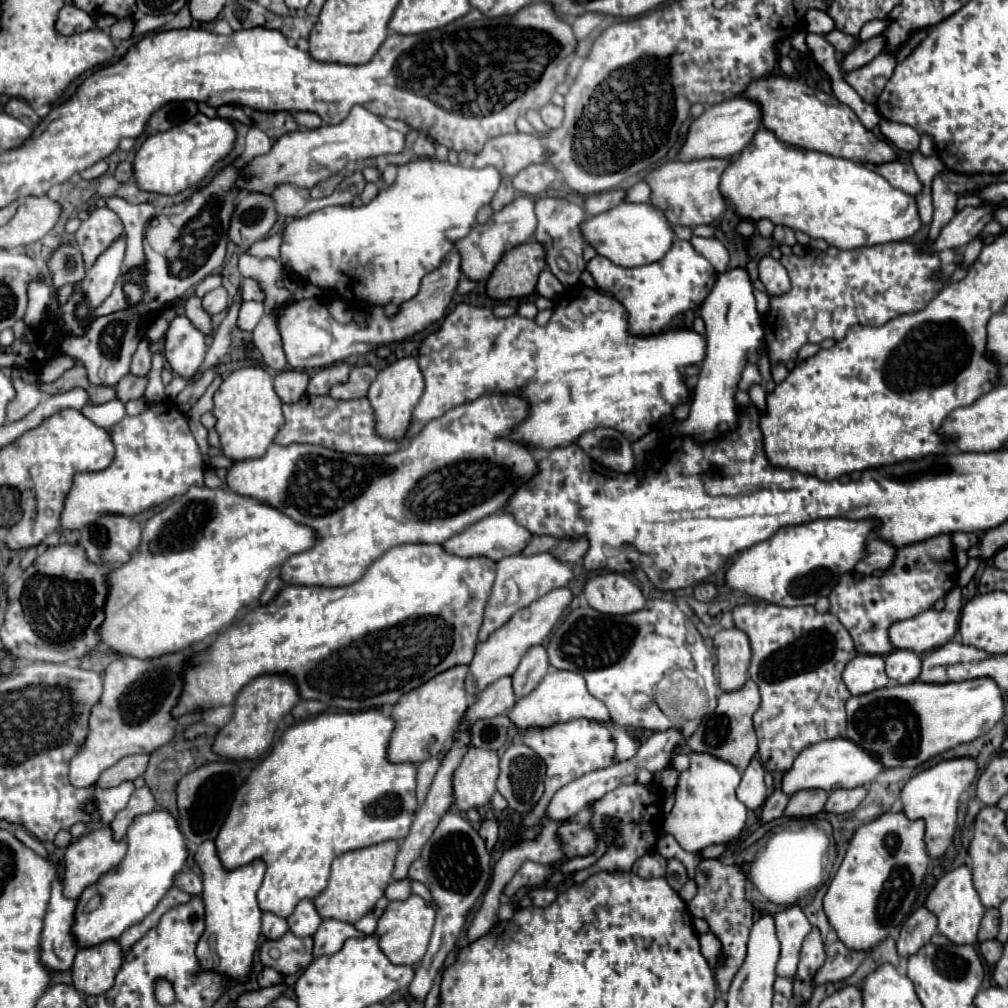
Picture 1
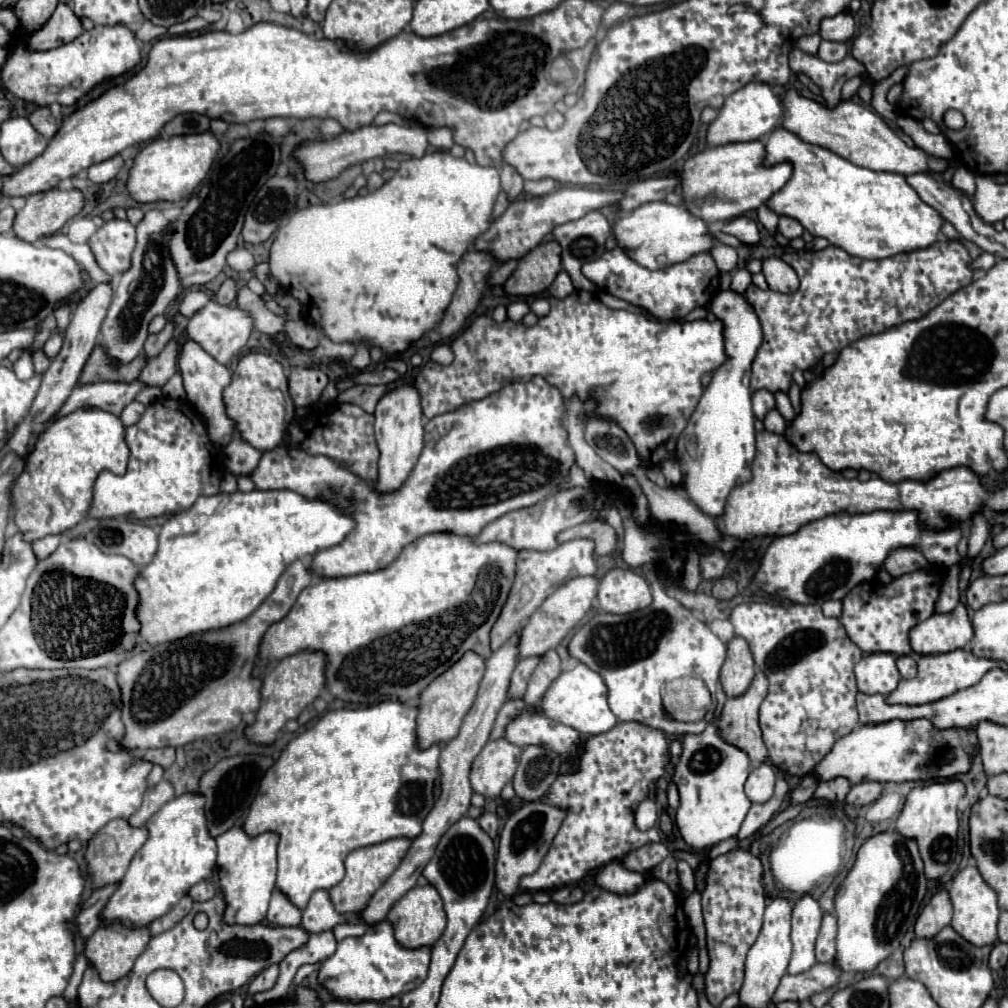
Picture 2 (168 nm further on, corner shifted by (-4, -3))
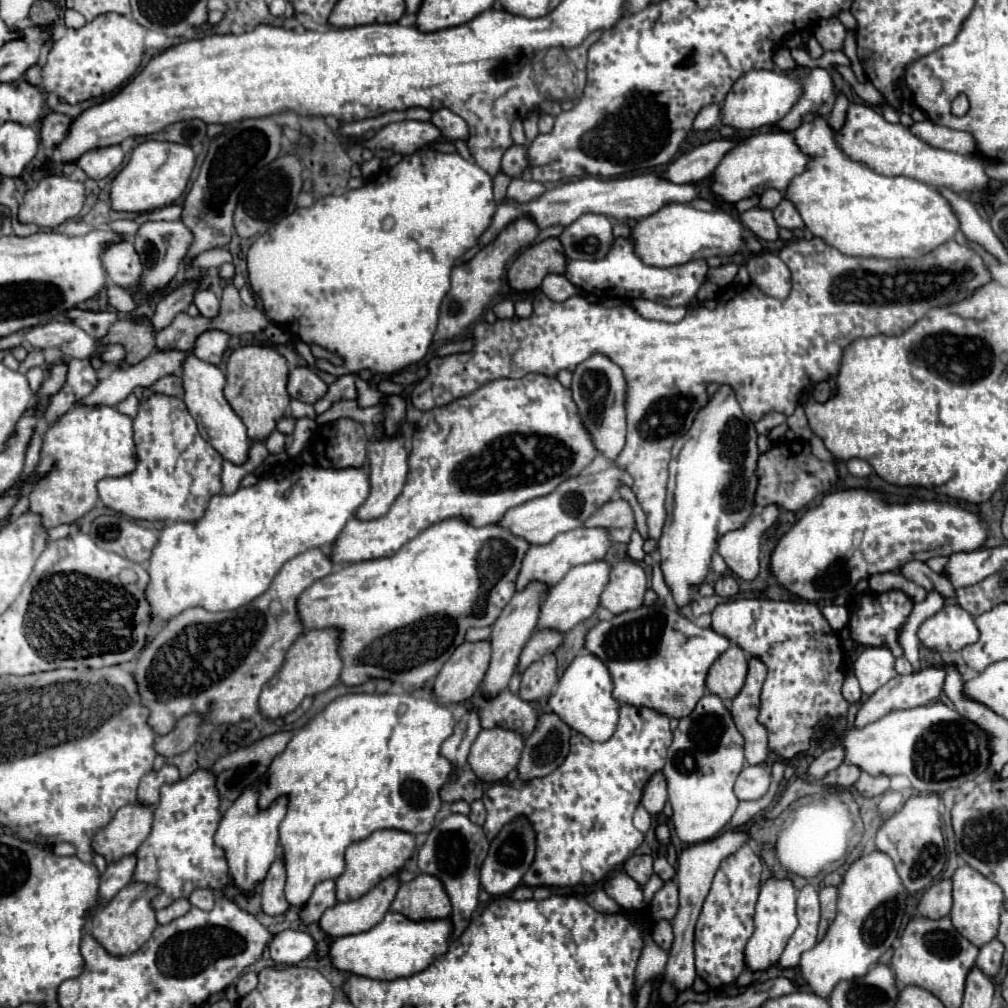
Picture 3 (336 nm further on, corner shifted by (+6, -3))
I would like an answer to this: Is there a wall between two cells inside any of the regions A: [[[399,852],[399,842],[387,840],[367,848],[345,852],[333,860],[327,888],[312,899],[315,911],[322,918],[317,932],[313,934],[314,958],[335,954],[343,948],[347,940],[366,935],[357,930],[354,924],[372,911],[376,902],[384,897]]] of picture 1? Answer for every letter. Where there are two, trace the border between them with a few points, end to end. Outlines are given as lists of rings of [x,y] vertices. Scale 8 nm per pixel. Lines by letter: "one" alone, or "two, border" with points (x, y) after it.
A: two, border (322, 919), (333, 918), (353, 924)

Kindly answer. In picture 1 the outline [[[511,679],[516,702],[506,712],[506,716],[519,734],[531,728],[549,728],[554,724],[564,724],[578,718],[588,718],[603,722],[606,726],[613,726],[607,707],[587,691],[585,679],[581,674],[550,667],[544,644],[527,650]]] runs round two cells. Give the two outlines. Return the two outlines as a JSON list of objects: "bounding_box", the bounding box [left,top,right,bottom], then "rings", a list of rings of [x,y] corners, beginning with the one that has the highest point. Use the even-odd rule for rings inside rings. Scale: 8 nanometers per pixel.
[{"bounding_box":[511,644,550,698],"rings":[[[544,644],[529,648],[518,664],[518,668],[511,675],[516,698],[530,694],[550,669]]]},{"bounding_box":[506,668,613,734],"rings":[[[552,668],[530,694],[516,698],[515,705],[506,712],[506,716],[519,734],[531,728],[549,728],[554,724],[564,724],[578,718],[588,718],[603,722],[606,726],[613,726],[607,707],[587,691],[585,679],[581,674]]]}]

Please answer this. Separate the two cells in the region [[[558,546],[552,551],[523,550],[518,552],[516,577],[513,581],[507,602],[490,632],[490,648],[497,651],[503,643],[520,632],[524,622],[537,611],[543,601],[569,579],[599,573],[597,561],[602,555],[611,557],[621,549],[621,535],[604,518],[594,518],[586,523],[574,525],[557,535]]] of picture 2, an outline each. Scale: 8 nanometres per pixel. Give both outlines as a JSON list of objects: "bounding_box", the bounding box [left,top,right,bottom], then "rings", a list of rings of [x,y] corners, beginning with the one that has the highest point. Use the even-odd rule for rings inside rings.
[{"bounding_box":[557,518,621,557],"rings":[[[594,518],[586,523],[574,525],[557,535],[558,544],[570,541],[570,539],[587,538],[595,542],[596,556],[611,557],[616,550],[621,549],[621,535],[616,532],[604,518]]]},{"bounding_box":[491,538,600,651],"rings":[[[587,538],[570,539],[570,541],[558,544],[556,549],[552,549],[552,551],[523,550],[518,552],[516,577],[509,597],[501,614],[499,614],[497,622],[491,628],[491,650],[497,651],[511,635],[515,634],[515,632],[520,632],[524,622],[527,622],[529,617],[543,604],[543,601],[563,583],[567,583],[569,579],[574,579],[575,577],[599,573],[597,561],[600,561],[600,557],[596,556],[595,542]]]}]

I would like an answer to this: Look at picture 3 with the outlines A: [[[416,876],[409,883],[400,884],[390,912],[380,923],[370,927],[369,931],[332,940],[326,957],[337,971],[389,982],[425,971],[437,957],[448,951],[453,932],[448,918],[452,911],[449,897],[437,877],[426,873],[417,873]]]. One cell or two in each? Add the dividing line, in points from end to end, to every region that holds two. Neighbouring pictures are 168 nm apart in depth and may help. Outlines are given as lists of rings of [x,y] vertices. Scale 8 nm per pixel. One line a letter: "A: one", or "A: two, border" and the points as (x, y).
A: two, border (390, 912), (398, 912), (411, 920), (448, 918)

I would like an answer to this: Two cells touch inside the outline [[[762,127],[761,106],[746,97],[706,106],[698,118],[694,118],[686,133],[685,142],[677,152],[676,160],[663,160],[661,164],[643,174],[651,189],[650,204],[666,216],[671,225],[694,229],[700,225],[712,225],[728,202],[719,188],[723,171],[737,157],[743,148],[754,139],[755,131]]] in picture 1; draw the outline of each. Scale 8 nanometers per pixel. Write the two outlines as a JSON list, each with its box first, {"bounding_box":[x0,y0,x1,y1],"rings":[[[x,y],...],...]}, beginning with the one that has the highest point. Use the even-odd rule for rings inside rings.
[{"bounding_box":[677,97,762,161],"rings":[[[734,97],[730,100],[706,106],[698,118],[694,118],[686,133],[685,142],[677,152],[680,161],[701,160],[704,157],[737,157],[743,148],[754,139],[755,131],[762,127],[761,106],[746,97]]]},{"bounding_box":[642,157,731,229],"rings":[[[704,157],[693,161],[663,160],[642,176],[651,189],[650,204],[659,209],[672,226],[694,229],[704,224],[712,225],[728,207],[728,202],[719,188],[719,181],[731,162],[731,158],[720,157]]]}]

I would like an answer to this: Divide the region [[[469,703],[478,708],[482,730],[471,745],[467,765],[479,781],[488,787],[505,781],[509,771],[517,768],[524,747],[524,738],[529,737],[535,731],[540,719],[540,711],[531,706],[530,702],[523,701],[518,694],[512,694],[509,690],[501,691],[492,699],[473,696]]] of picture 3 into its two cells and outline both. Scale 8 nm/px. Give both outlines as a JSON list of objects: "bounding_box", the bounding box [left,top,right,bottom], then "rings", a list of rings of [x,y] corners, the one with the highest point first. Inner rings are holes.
[{"bounding_box":[469,690,540,738],"rings":[[[509,690],[501,691],[492,699],[473,696],[469,703],[478,708],[482,729],[503,728],[526,738],[535,731],[540,719],[539,709]]]},{"bounding_box":[467,728,524,786],"rings":[[[503,728],[482,729],[467,757],[467,765],[486,786],[505,781],[509,771],[517,768],[524,747],[524,737]]]}]

